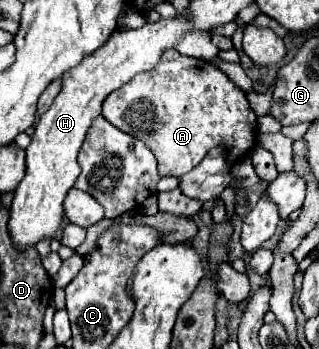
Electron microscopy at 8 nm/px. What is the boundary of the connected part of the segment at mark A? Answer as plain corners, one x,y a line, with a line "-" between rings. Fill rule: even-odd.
166,49
166,53
162,53
162,61
154,69
150,69
150,73
138,73
134,81
128,81
126,85
122,85
122,89
110,93
110,97
106,97
106,101
102,103
102,117
120,131
142,139
154,151
162,177
182,177
184,173
194,169
212,147
226,149
230,161
234,163
252,151
258,131
256,113
250,109
246,93
240,87
236,87
220,69
216,69
208,61
184,57
174,49

